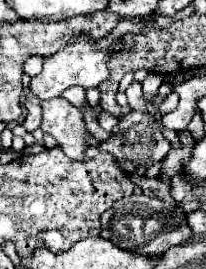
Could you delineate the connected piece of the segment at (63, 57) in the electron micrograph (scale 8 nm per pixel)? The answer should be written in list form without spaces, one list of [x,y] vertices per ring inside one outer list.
[[[79,35],[67,47],[63,47],[59,53],[44,59],[41,73],[31,79],[31,91],[39,99],[53,99],[53,97],[59,97],[59,93],[71,85],[81,85],[85,89],[97,87],[101,81],[105,81],[109,77],[109,67],[107,67],[109,55],[119,53],[123,49],[123,45],[125,45],[123,39],[115,39],[109,47],[99,47],[97,41],[89,39],[87,35]]]

